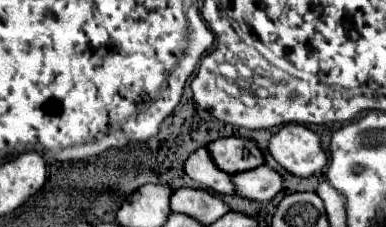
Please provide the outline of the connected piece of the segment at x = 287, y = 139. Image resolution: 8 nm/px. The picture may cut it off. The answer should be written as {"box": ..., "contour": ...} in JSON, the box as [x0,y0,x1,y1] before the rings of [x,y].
{"box":[268,124,326,178],"contour":[[[300,124],[282,126],[268,142],[270,156],[290,174],[308,178],[326,166],[320,136]]]}

